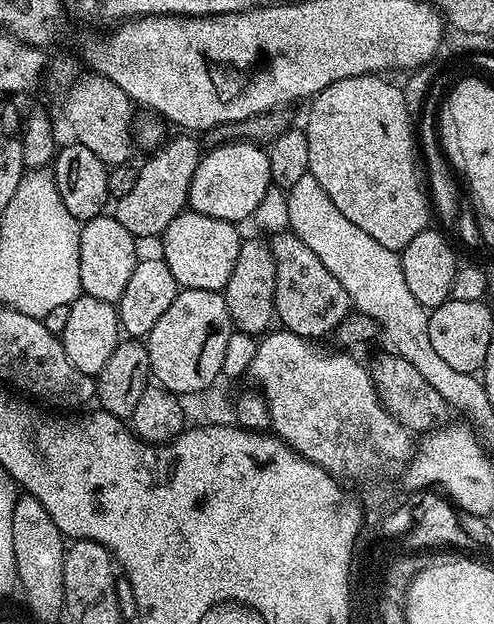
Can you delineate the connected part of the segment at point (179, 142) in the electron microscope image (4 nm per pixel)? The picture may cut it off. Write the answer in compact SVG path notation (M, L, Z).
M174 134L174 136L165 141L161 145L160 150L153 153L151 160L146 160L140 164L138 168L138 177L134 188L129 194L124 194L124 198L114 200L112 204L112 215L120 222L120 226L124 226L124 230L128 230L136 238L142 236L161 237L168 225L183 212L187 207L186 199L188 198L188 190L192 186L192 174L196 174L196 166L202 161L204 148L197 144L195 137L190 134Z

